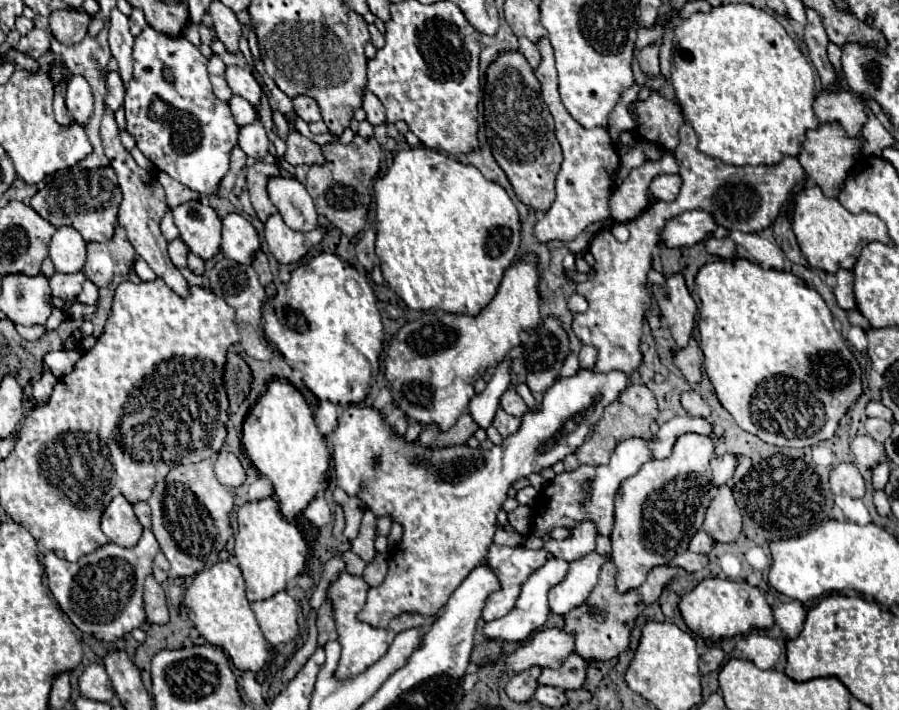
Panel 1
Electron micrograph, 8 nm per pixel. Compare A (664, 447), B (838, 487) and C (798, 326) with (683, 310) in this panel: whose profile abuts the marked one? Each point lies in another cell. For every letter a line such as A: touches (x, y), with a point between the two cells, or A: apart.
A: apart
B: apart
C: touches (697, 309)

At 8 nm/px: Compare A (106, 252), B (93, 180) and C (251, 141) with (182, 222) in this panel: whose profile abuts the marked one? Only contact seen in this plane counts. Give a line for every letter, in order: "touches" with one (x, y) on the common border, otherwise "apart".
A: apart
B: apart
C: apart

